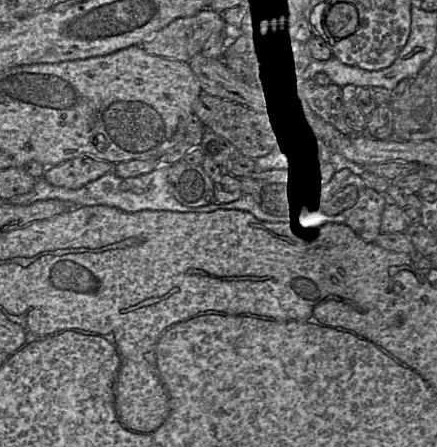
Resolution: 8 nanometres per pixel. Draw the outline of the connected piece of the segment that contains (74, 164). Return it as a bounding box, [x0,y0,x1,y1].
[43,156,114,189]

